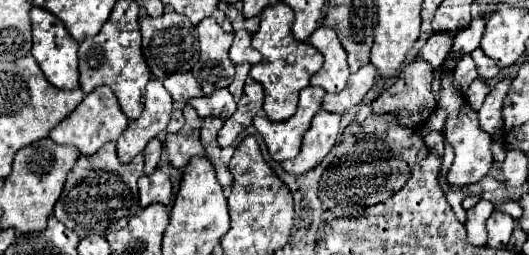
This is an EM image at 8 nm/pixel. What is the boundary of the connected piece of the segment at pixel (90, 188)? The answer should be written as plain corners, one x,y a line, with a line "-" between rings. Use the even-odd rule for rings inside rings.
106,143
94,155
78,157
76,165
68,173
62,197
54,207
54,217
62,221
70,231
74,231
80,239
92,233
104,237
112,233
112,229
122,229
124,225
128,225
128,217
132,217
140,209
136,181
142,175
142,167
144,155
136,155
126,165
120,163
114,143

